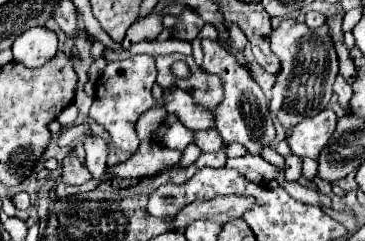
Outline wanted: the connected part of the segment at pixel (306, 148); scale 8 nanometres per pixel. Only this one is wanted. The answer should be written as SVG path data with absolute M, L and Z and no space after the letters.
M322 110L320 114L302 120L296 124L286 136L286 142L296 156L306 158L318 158L322 148L326 146L326 140L330 140L334 128L336 128L336 114L332 110Z

